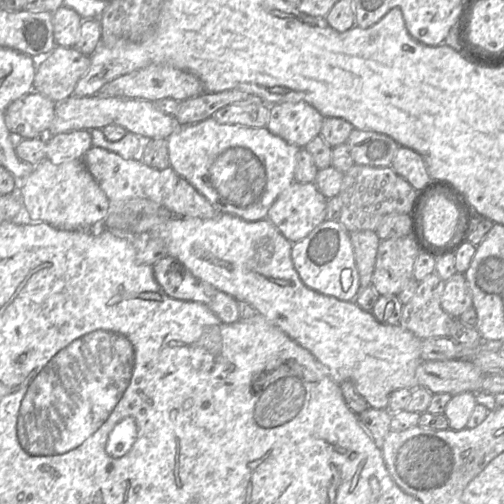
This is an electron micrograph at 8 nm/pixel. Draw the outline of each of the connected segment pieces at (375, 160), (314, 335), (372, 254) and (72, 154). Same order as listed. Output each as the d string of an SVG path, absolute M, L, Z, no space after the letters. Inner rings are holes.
M355 128L346 143L355 164L375 167L391 167L400 147L386 134Z
M228 213L212 219L173 216L154 225L144 236L163 241L168 256L177 259L193 276L211 284L237 301L249 303L268 322L307 349L340 385L350 381L371 408L387 409L389 396L401 389L420 387L416 370L423 362L421 339L400 325L379 322L371 311L363 310L355 301L342 301L307 287L291 259L292 242L267 219L246 221Z
M375 231L350 232L361 288L371 286L380 238Z
M75 130L46 137L46 159L60 163L80 160L92 147L89 130Z

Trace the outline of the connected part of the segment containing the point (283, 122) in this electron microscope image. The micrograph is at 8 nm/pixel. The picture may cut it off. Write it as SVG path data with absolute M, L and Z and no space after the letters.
M283 102L270 106L267 129L290 144L304 148L320 135L324 116L307 102Z

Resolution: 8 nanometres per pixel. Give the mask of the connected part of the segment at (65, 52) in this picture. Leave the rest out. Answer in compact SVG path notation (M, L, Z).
M55 46L46 56L37 60L33 90L55 103L74 93L78 80L88 71L90 56L75 47Z

